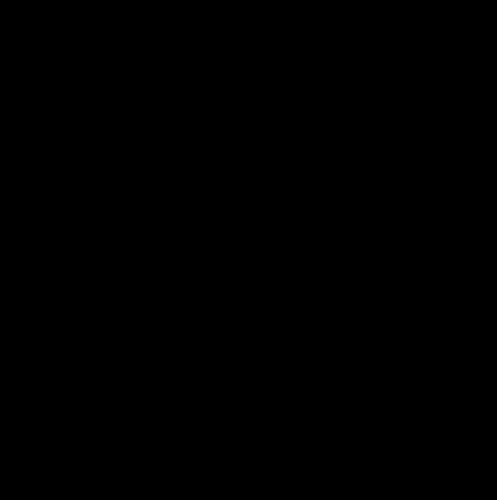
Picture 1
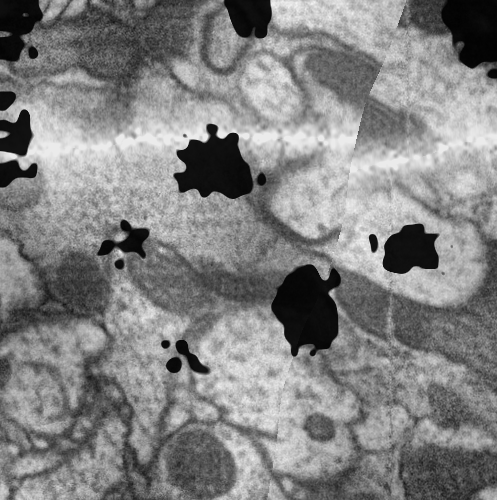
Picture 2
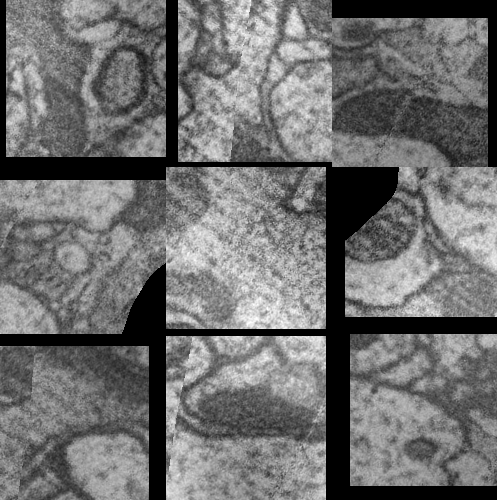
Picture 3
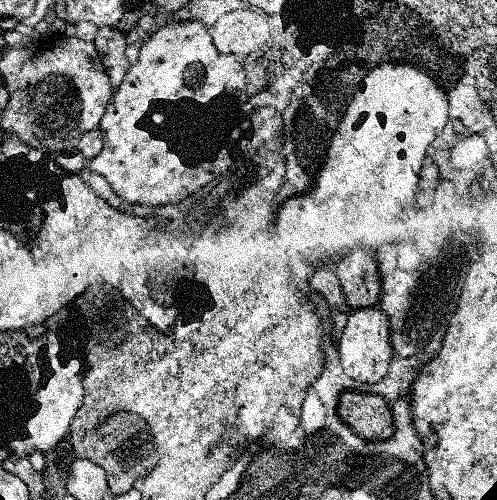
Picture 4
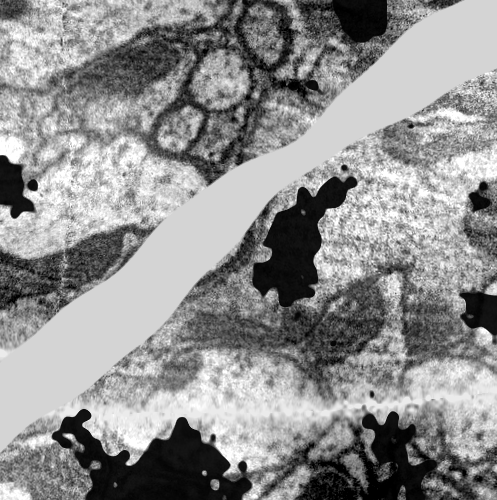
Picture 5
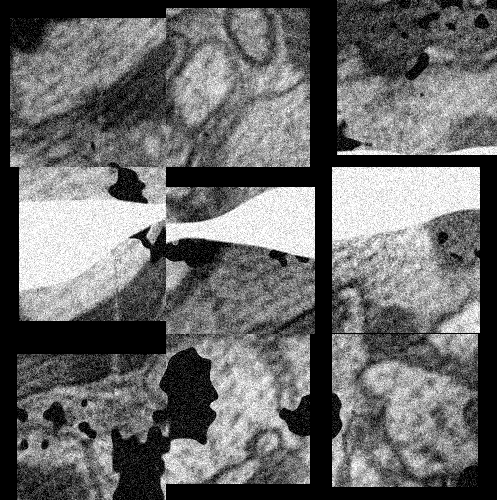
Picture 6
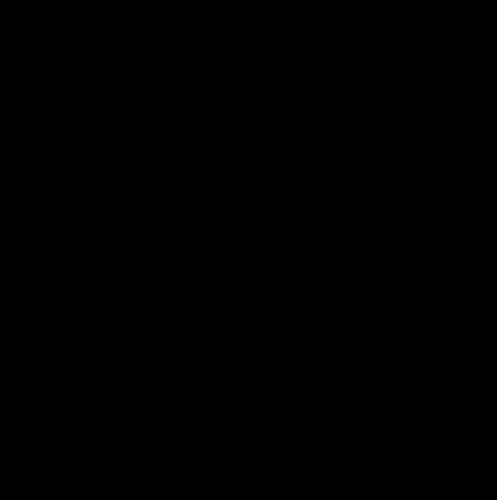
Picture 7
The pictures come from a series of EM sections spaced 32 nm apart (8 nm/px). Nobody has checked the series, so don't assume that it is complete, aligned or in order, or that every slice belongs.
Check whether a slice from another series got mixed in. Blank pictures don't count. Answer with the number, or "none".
none

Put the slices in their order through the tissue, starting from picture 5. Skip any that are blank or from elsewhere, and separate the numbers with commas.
5, 3, 2, 4, 6

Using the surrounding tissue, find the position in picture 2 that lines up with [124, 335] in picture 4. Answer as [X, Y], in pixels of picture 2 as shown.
[86, 261]

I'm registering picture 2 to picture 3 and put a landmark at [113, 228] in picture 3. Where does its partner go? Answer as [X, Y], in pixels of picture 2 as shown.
[479, 229]

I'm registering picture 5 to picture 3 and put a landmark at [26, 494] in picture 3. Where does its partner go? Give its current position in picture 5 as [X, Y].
[216, 132]

